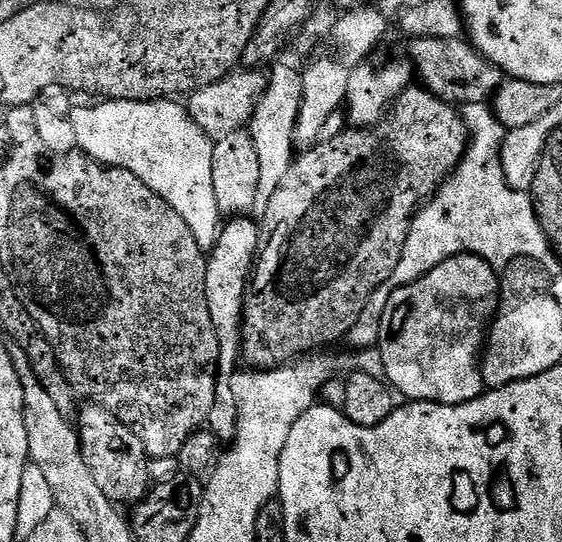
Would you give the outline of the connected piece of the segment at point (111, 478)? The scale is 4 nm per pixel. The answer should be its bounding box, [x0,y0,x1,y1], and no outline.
[78,409,150,505]

